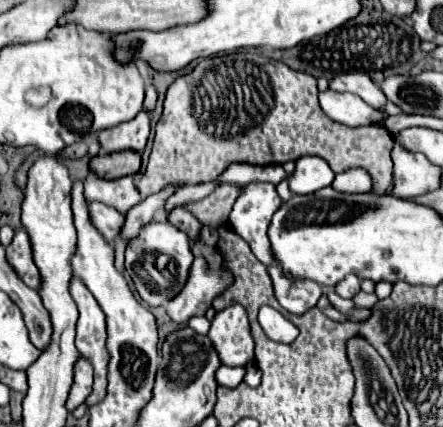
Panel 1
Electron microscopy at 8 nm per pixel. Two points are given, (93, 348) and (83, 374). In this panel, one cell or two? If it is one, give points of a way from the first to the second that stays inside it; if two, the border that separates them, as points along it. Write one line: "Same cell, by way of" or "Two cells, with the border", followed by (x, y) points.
Two cells, with the border (79, 355), (82, 355), (84, 356), (84, 358), (87, 358), (92, 363), (94, 369), (92, 393), (88, 396), (88, 399), (85, 402)

